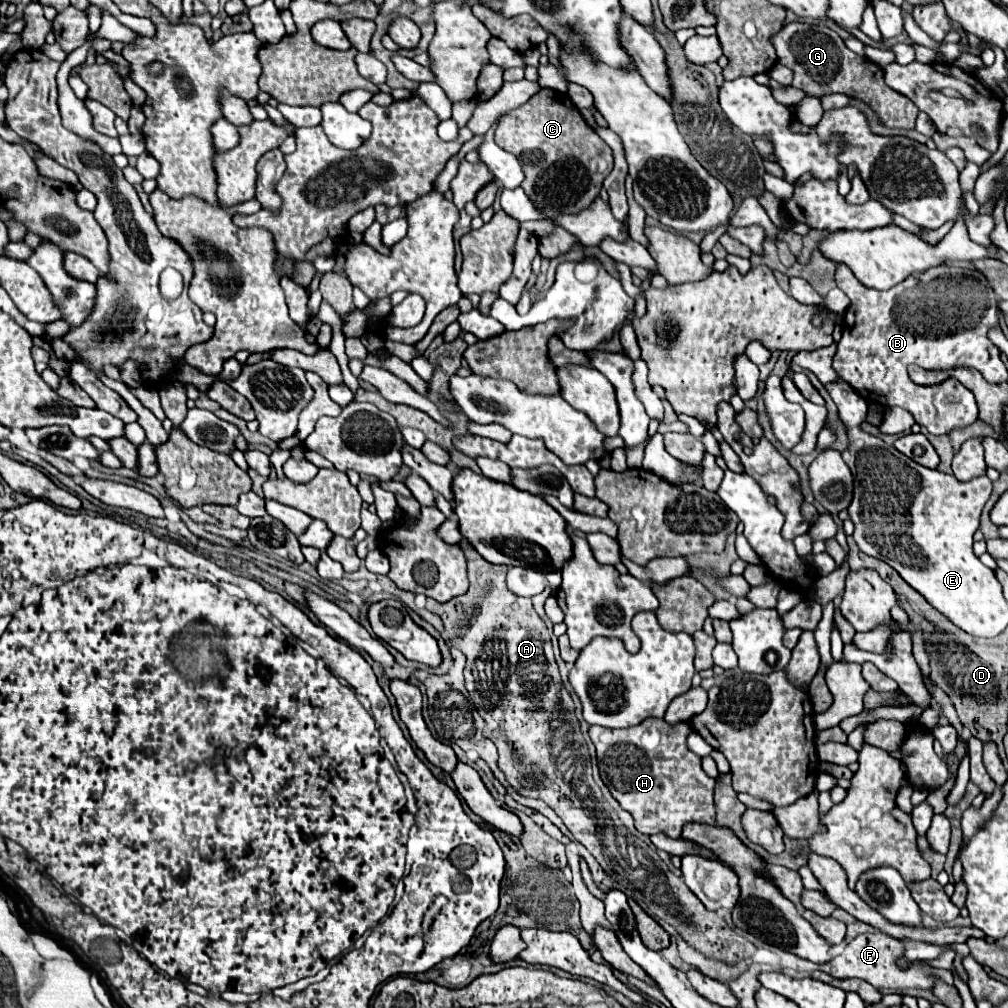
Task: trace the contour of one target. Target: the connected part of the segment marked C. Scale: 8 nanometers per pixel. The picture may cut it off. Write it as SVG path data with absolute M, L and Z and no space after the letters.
M540 89L530 101L506 113L498 123L494 141L520 159L526 175L522 189L548 217L586 209L598 197L602 181L614 165L608 143L586 125L566 95L552 89Z

